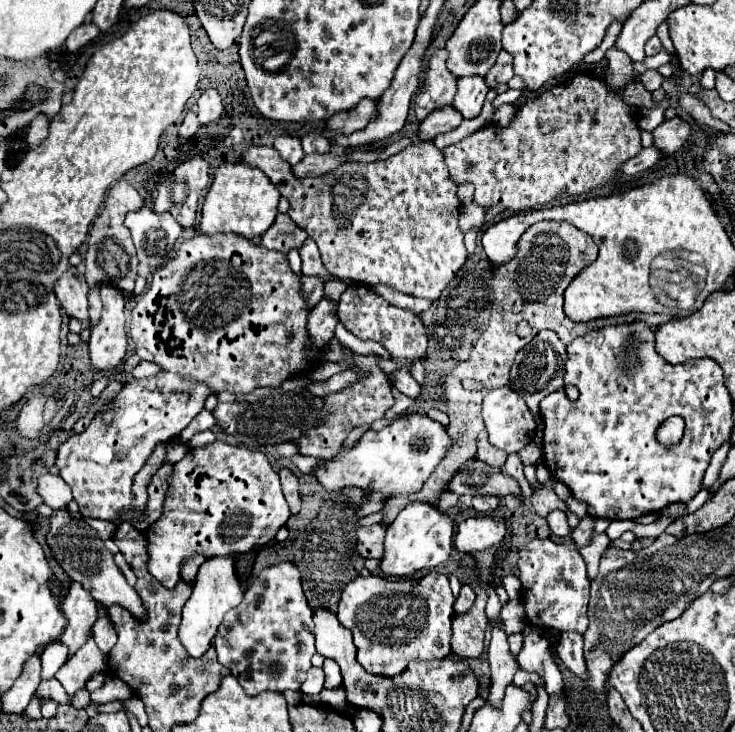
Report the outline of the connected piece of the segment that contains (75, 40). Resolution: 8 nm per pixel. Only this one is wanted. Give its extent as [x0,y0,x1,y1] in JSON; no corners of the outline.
[66,24,98,52]

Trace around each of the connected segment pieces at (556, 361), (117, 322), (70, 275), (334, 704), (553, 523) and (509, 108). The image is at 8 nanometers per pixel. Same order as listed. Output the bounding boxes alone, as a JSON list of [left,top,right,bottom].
[[510,330,566,418],[90,286,126,370],[56,266,90,326],[320,688,354,710],[548,510,570,538],[494,104,516,126]]

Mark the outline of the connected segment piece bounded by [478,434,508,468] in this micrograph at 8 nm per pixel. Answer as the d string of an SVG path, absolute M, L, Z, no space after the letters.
M480 434L478 438L478 458L494 468L502 468L504 462L506 462L506 452L494 448L490 442L488 442L488 434Z

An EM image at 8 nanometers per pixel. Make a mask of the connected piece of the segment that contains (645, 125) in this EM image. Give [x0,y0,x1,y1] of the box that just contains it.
[638,108,665,132]

